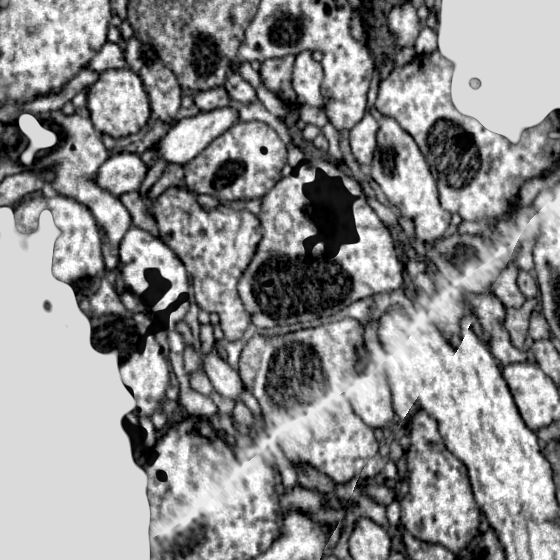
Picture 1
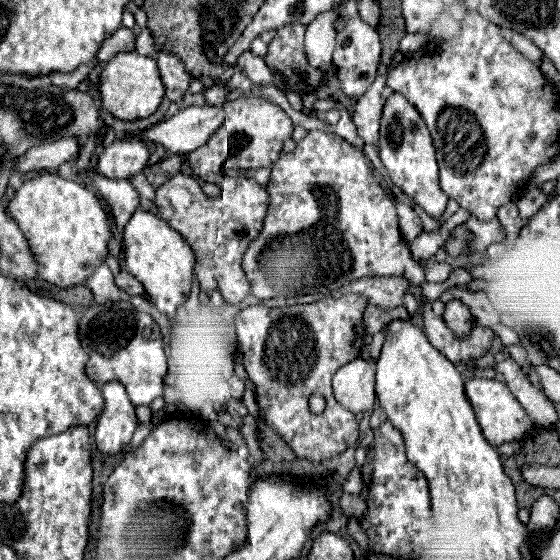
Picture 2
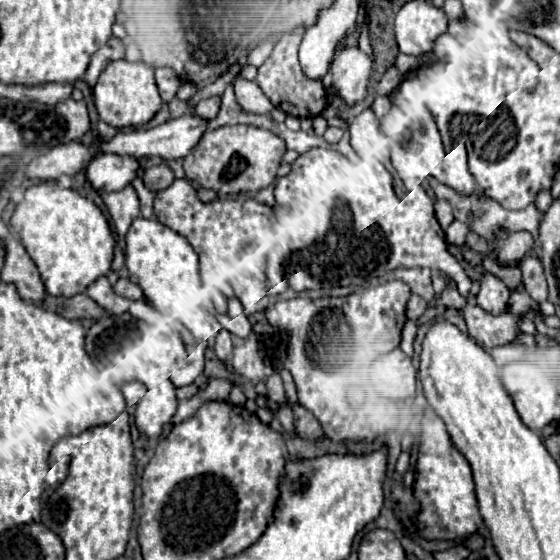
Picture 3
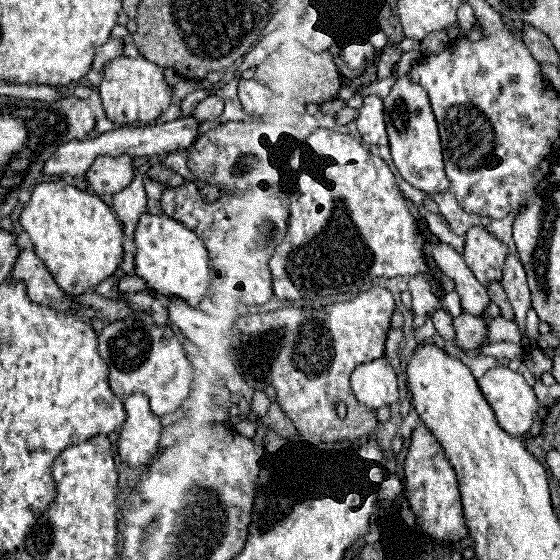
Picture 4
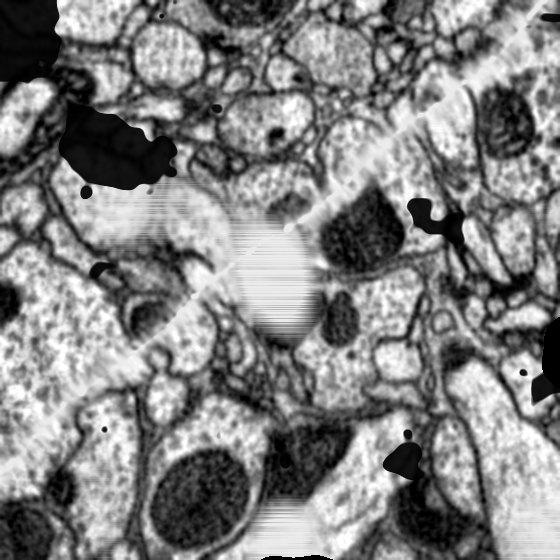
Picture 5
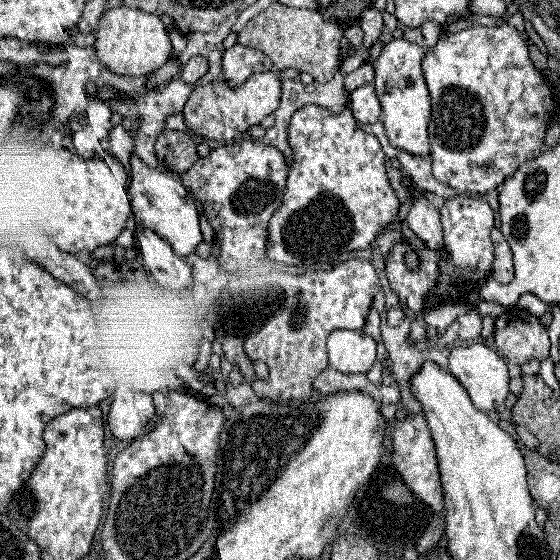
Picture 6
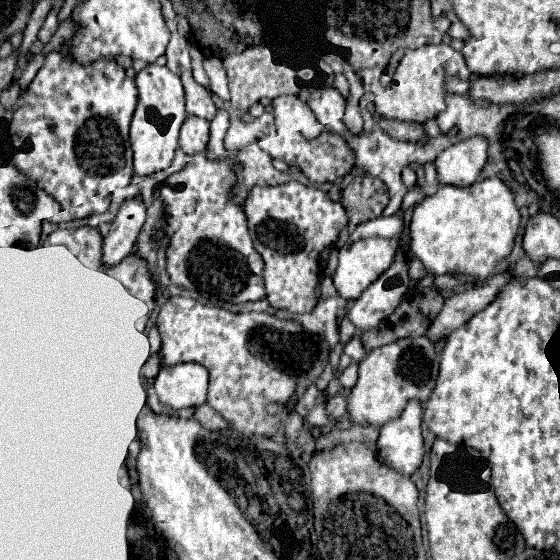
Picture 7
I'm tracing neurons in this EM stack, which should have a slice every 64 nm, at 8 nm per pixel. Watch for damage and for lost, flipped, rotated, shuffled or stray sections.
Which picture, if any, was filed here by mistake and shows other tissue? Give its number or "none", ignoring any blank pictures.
none

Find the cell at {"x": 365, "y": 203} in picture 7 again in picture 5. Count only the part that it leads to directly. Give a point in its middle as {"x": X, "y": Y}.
{"x": 209, "y": 154}

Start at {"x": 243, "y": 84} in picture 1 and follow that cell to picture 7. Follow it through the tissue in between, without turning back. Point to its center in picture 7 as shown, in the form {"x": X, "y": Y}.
{"x": 327, "y": 106}

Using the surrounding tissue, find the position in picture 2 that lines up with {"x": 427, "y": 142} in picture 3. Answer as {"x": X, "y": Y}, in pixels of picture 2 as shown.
{"x": 416, "y": 136}

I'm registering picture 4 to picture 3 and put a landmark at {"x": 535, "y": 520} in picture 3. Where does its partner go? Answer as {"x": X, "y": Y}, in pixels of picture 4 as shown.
{"x": 521, "y": 528}

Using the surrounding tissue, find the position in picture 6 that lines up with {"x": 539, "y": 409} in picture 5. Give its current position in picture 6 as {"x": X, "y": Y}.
{"x": 495, "y": 401}

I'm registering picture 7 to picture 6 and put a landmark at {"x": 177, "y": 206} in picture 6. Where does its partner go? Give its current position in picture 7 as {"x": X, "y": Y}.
{"x": 359, "y": 251}

